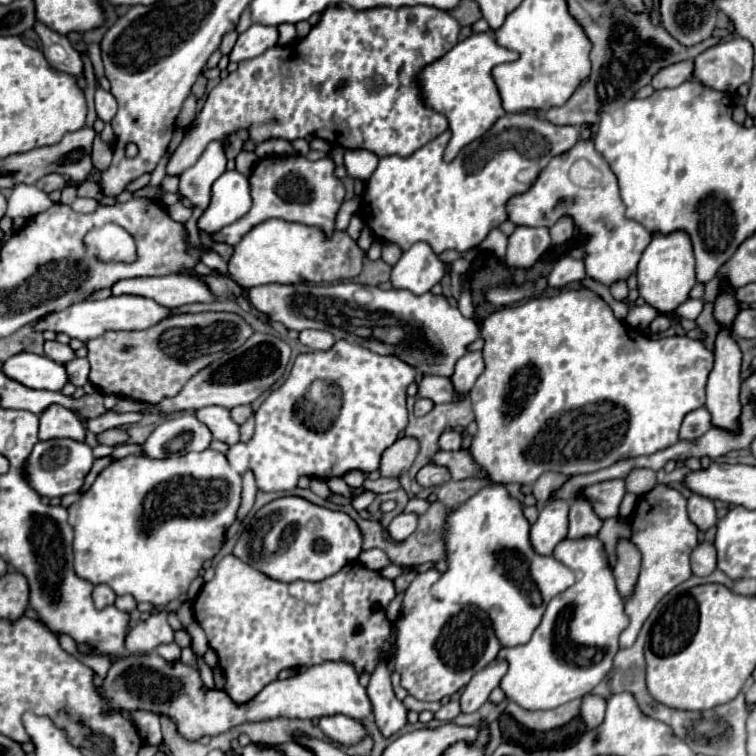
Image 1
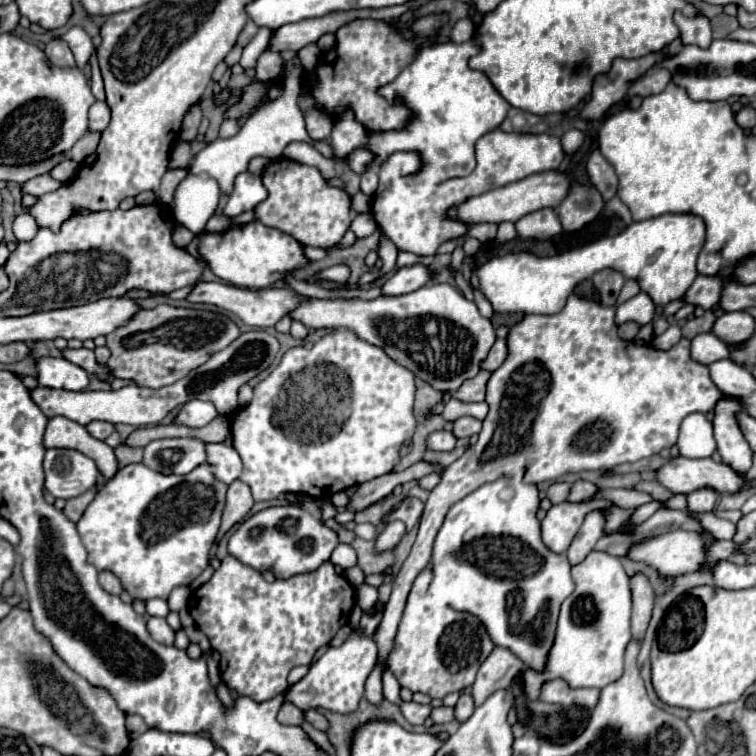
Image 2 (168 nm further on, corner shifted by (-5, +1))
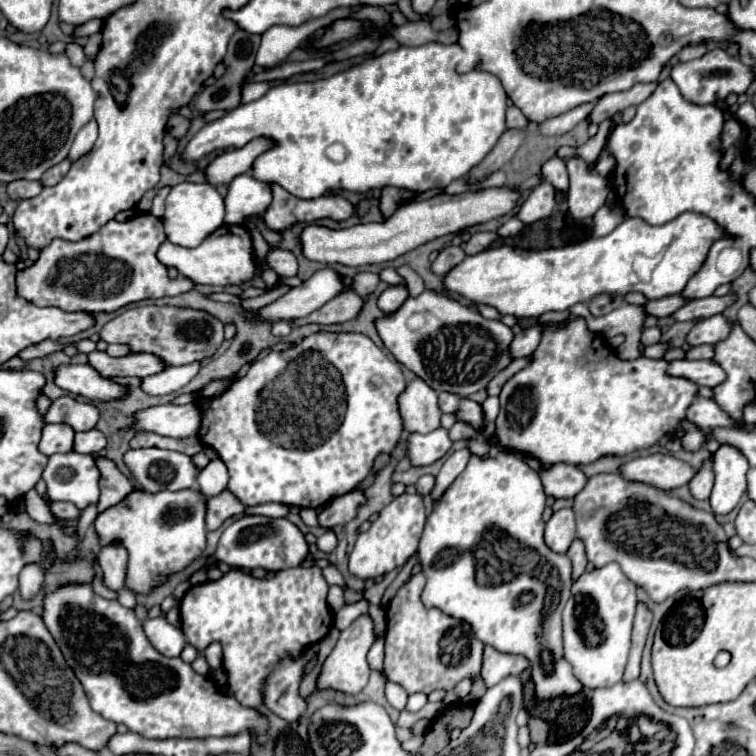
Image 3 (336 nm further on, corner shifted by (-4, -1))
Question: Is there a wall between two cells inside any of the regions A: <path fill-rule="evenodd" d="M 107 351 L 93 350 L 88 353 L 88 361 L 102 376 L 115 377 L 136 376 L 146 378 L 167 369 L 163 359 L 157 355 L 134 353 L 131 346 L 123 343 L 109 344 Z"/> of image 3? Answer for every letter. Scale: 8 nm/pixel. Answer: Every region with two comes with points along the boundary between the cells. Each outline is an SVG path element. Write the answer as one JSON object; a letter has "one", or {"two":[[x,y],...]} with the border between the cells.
{"A":{"two":[[106,352],[115,357],[133,353]]}}

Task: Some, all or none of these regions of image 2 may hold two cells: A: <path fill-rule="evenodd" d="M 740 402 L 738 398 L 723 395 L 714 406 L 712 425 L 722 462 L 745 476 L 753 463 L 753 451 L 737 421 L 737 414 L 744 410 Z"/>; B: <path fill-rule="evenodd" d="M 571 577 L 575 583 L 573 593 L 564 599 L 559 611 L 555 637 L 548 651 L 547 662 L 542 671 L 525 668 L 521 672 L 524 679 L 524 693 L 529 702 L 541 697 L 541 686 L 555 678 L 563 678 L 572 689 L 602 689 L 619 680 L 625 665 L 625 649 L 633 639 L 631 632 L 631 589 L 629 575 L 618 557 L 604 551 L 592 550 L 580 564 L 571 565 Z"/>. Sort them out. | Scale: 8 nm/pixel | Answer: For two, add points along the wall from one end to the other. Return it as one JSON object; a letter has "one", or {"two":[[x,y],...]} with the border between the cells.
{"A":"one","B":"one"}

